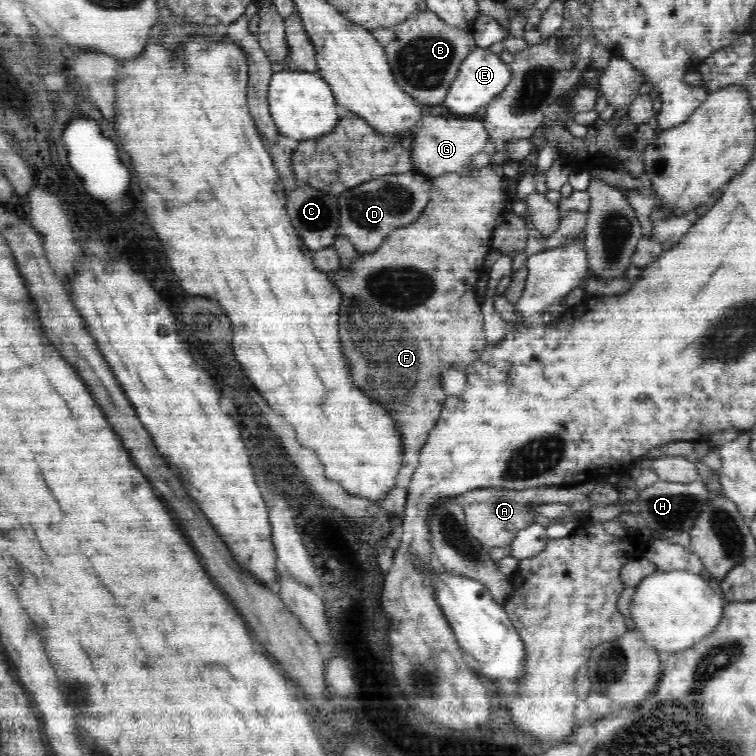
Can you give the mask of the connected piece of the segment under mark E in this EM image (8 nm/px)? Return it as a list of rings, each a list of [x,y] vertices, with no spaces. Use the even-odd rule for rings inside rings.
[[[476,48],[465,58],[460,66],[457,78],[453,80],[441,106],[450,108],[456,114],[472,114],[478,108],[490,104],[501,94],[512,78],[512,69],[509,64],[500,59],[500,54],[492,53],[488,48]]]

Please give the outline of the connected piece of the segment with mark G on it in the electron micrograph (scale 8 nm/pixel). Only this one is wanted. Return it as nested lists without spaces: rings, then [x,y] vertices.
[[[428,116],[426,120],[421,120],[417,134],[412,135],[413,171],[425,175],[428,179],[448,172],[464,172],[470,156],[478,154],[488,141],[487,130],[480,120]]]

